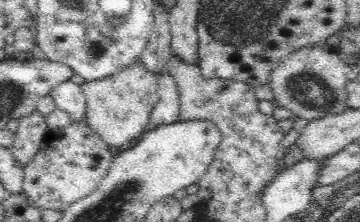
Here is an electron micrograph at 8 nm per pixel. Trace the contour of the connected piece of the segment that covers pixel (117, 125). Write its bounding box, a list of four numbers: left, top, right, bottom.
[81,58,162,148]

